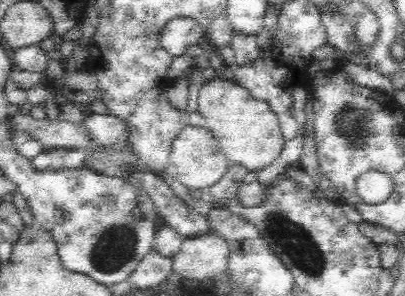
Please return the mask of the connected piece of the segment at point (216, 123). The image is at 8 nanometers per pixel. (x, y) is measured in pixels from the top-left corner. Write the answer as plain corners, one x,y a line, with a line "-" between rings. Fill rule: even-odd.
216,76
198,87
197,101
198,112
207,119
207,130
219,142
229,165
240,165
254,176
280,157
286,141
281,137
277,118
268,105
251,97
243,86

